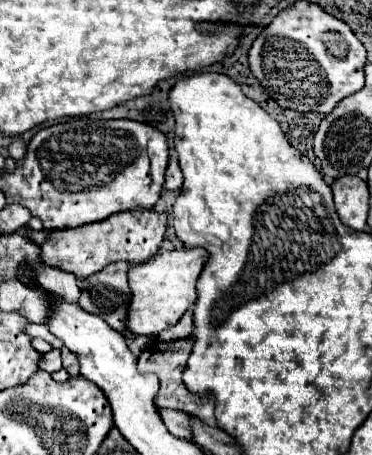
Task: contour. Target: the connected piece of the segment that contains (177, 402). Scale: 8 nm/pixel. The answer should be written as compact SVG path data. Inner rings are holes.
M193 336L189 338L181 338L181 340L173 340L173 342L153 342L149 344L141 356L139 356L139 370L141 372L157 372L161 378L161 394L157 394L157 406L159 408L177 408L177 410L185 410L195 414L199 420L203 420L209 426L217 426L217 418L215 418L215 404L213 398L201 398L189 392L189 388L183 382L183 370L187 368L187 358L191 354L195 340Z

